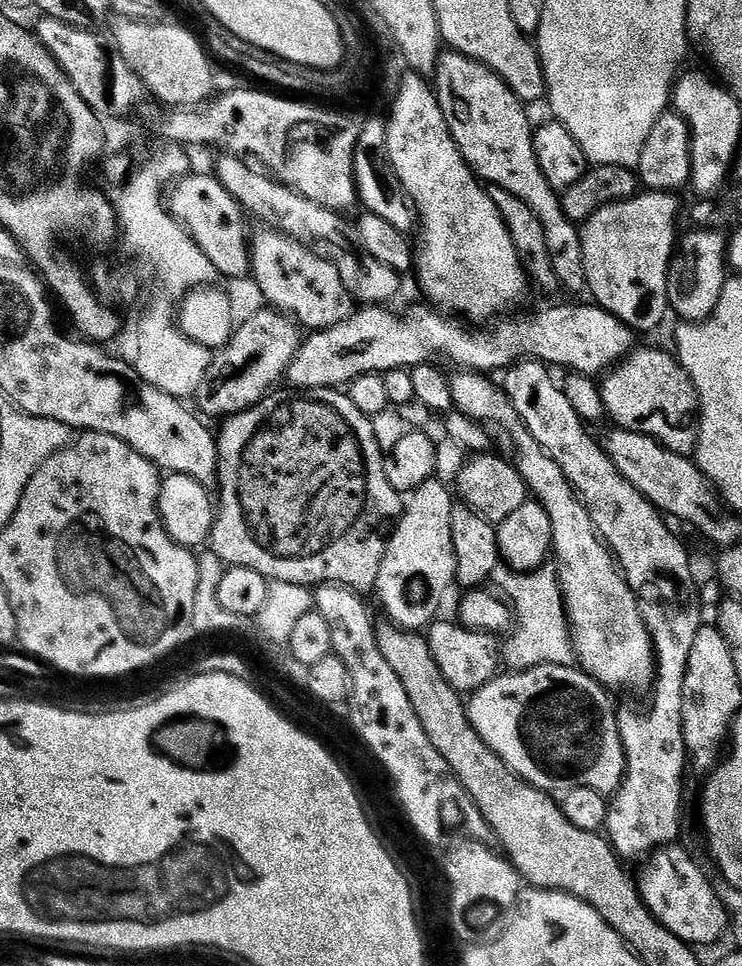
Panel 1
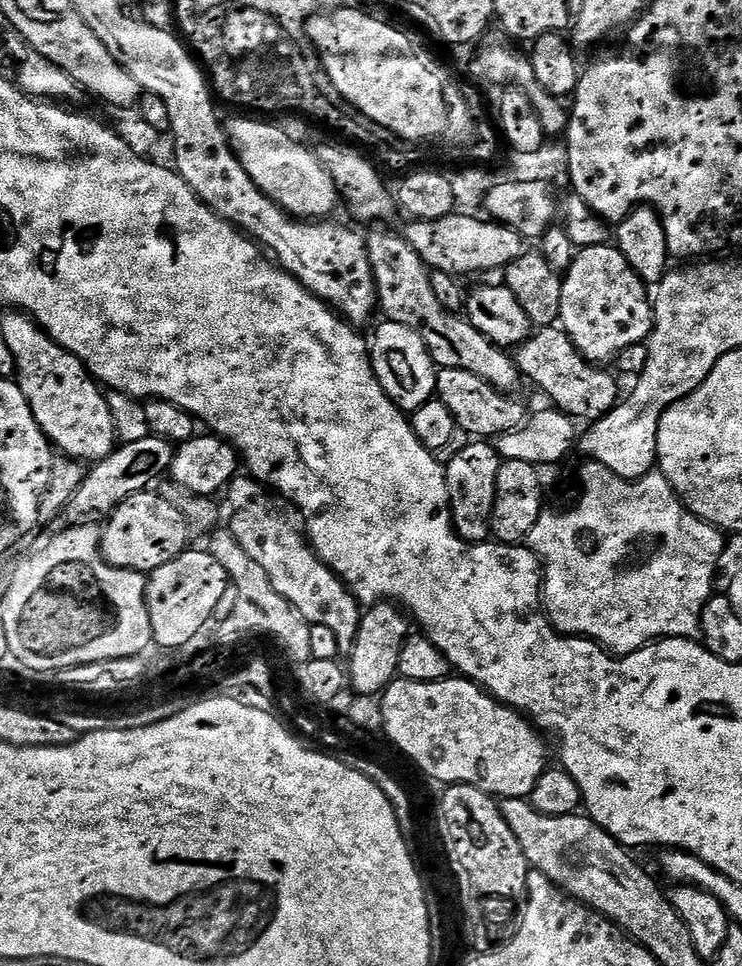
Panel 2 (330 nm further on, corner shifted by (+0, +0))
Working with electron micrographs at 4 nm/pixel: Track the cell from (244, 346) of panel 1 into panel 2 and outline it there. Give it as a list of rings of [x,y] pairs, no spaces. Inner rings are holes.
[[[148,435],[146,438],[138,438],[129,444],[121,443],[112,449],[112,453],[104,460],[95,461],[85,471],[84,481],[78,486],[78,490],[73,494],[72,501],[66,505],[67,515],[72,518],[88,518],[91,512],[104,512],[111,514],[128,496],[133,496],[135,492],[143,492],[151,489],[171,469],[172,453],[174,445],[170,440],[164,440],[161,436]]]

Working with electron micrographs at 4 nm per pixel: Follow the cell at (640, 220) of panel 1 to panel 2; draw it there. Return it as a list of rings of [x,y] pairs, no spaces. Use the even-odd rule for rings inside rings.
[[[607,243],[579,249],[562,279],[562,310],[558,324],[589,364],[607,365],[615,361],[626,346],[643,344],[651,336],[649,285],[633,270],[630,262],[626,262],[619,248]]]

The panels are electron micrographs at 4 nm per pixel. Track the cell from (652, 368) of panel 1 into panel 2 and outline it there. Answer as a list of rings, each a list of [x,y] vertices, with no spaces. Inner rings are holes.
[[[559,326],[533,331],[515,349],[514,359],[525,381],[533,380],[553,400],[551,403],[557,409],[577,421],[601,420],[621,399],[622,391],[616,385],[617,377],[611,371],[608,373],[607,367],[589,364],[588,359],[576,349],[574,342],[570,342],[564,329]]]

